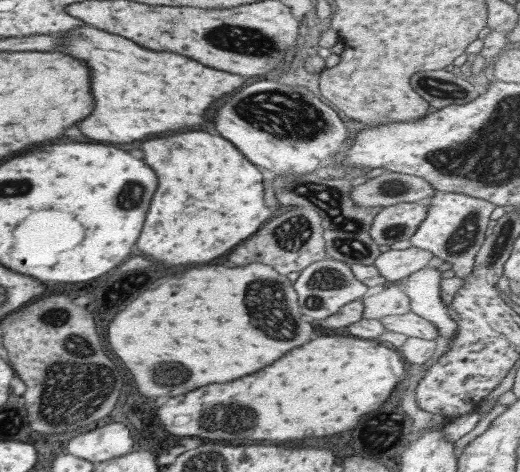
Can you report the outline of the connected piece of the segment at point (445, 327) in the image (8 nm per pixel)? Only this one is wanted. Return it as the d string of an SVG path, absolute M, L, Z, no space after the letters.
M435 257L423 269L412 273L400 282L404 292L410 297L410 311L432 321L445 343L451 343L457 335L458 325L451 319L448 309L441 301L441 272L437 268L441 259Z

